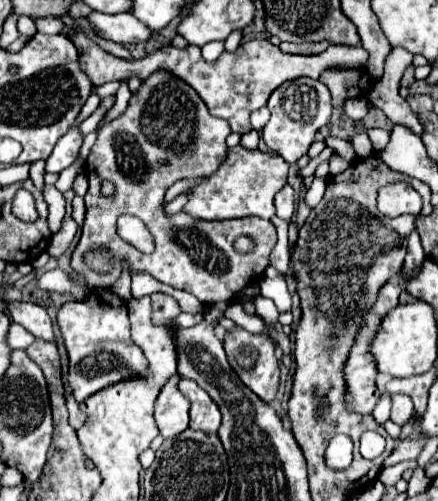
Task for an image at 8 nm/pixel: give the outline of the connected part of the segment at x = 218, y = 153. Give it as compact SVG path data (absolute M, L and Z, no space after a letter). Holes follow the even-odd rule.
M158 69L142 81L140 89L132 93L126 111L98 129L96 143L86 159L90 179L90 189L84 197L86 221L82 227L82 239L72 253L72 267L76 273L84 275L90 289L108 287L108 281L102 281L102 275L90 271L84 263L86 251L94 251L94 247L106 247L114 261L122 255L128 257L132 273L146 271L174 289L192 293L204 305L232 301L244 285L254 281L254 275L256 281L264 275L268 255L276 245L276 227L272 221L244 217L232 221L196 223L190 217L166 217L160 211L160 201L172 183L184 177L206 175L206 169L218 169L224 163L228 153L228 135L228 123L212 117L200 95L166 69ZM162 157L168 157L172 165L158 165ZM102 179L110 179L116 185L114 199L100 195ZM120 215L136 215L144 221L154 237L154 253L138 253L134 245L116 233L116 221ZM242 233L252 235L256 241L256 249L250 255L238 255L232 249L232 241Z

